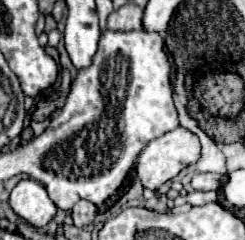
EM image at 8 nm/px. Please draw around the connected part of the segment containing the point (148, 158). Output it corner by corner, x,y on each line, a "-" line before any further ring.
178,127
150,141
136,163
136,175
146,189
156,191
162,183
176,177
184,167
200,157
200,141
194,133

